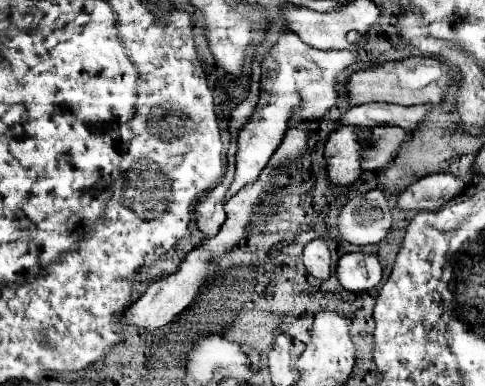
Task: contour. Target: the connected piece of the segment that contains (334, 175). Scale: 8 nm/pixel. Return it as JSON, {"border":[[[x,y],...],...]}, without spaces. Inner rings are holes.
{"border":[[[341,126],[329,134],[329,140],[325,142],[325,162],[327,162],[327,178],[335,186],[349,186],[353,184],[359,174],[359,154],[361,144],[357,140],[357,132],[353,126]]]}

